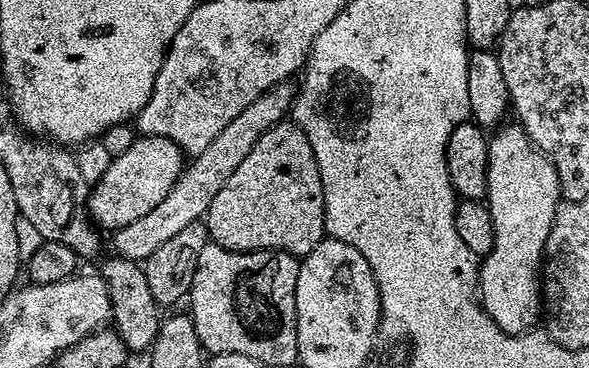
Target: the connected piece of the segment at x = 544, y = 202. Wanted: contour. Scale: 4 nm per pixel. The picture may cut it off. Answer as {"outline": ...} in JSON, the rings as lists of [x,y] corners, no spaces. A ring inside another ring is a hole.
{"outline":[[[502,125],[489,136],[488,149],[488,189],[486,199],[496,225],[496,245],[492,253],[481,260],[478,273],[478,290],[482,307],[496,321],[498,328],[509,335],[525,335],[539,322],[543,310],[542,301],[542,264],[546,254],[548,233],[552,233],[552,221],[556,209],[563,202],[562,190],[556,169],[542,150],[526,136],[521,125],[506,127]]]}

